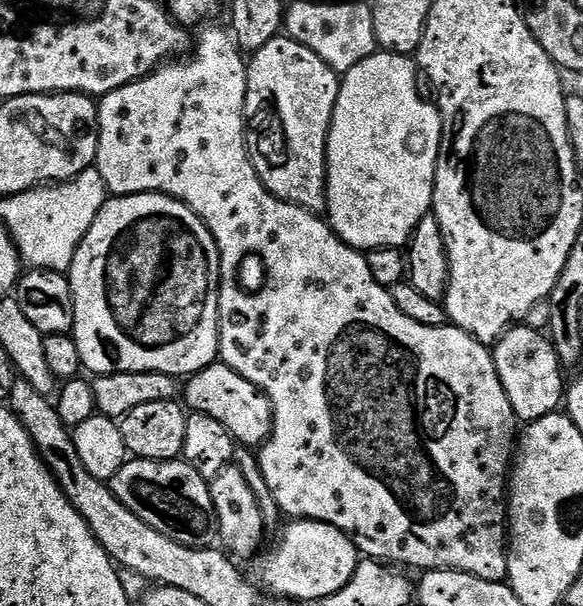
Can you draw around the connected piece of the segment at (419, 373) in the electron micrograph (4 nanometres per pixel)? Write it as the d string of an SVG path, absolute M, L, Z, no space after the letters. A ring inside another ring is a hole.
M212 27L209 31L204 31L200 35L200 40L195 40L194 51L196 47L196 59L188 59L185 63L172 63L176 61L168 61L156 68L151 75L145 79L136 79L133 83L128 83L124 87L119 87L103 96L98 103L98 132L100 136L96 139L96 163L94 169L102 177L104 184L107 185L109 192L113 196L118 195L141 195L147 191L156 191L160 195L168 195L172 199L180 199L185 205L201 219L210 229L214 241L220 250L220 353L219 358L230 369L234 369L242 377L246 377L246 381L250 381L254 385L258 385L272 402L272 436L268 438L264 446L259 448L258 456L262 475L266 479L266 483L270 487L270 493L273 499L280 506L281 512L285 516L291 517L296 521L311 521L313 523L329 523L334 525L340 531L346 532L356 545L357 551L361 556L369 559L379 559L388 565L403 565L408 567L420 567L424 571L465 571L471 575L482 577L486 581L505 582L508 577L508 548L506 546L506 528L508 525L508 505L506 496L508 494L508 485L510 482L510 468L514 462L514 448L518 443L518 420L514 409L510 405L510 397L506 397L506 389L502 385L502 381L498 377L498 369L496 368L495 354L485 344L478 342L470 333L466 333L461 327L431 327L430 325L418 325L418 321L410 321L410 317L406 317L406 313L402 313L402 309L398 309L398 305L392 299L392 292L389 288L378 285L378 281L374 281L374 273L370 273L370 265L368 264L367 254L361 253L343 243L336 236L336 232L317 212L308 210L307 207L299 207L294 203L288 203L278 196L272 195L264 187L264 182L256 175L256 170L252 164L252 154L248 151L248 137L246 134L246 120L244 117L244 102L246 101L246 85L248 84L248 68L246 66L245 56L242 54L239 46L234 42L233 36L227 30L219 31L218 28ZM249 257L255 257L259 262L263 263L266 269L266 281L264 288L260 291L244 291L240 287L238 272Z

